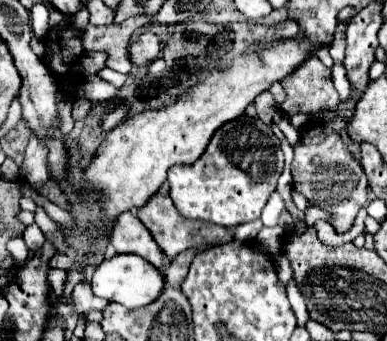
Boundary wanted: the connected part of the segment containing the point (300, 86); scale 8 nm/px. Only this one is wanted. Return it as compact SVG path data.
M314 55L284 79L282 87L288 93L286 103L280 107L286 115L318 113L320 109L330 109L340 103L330 69L326 69Z

